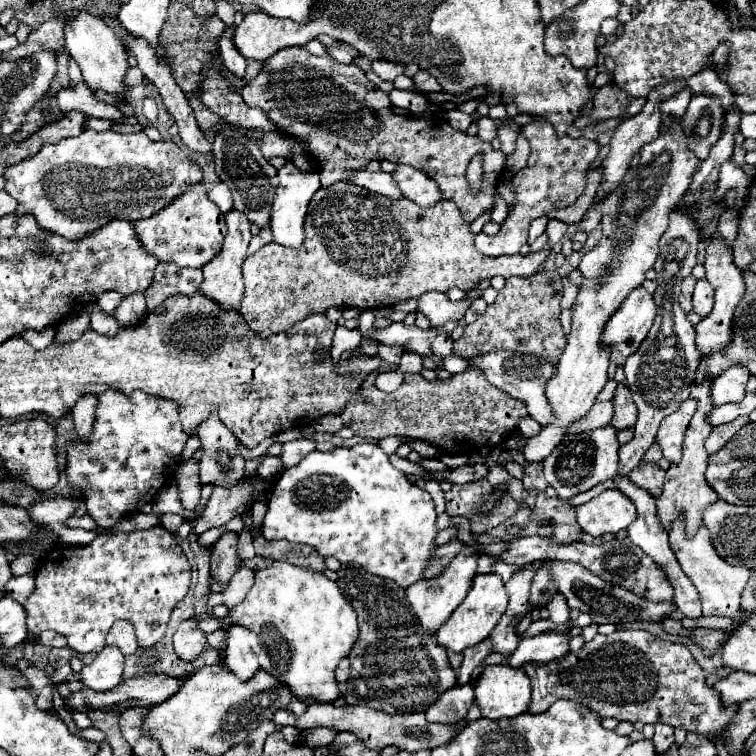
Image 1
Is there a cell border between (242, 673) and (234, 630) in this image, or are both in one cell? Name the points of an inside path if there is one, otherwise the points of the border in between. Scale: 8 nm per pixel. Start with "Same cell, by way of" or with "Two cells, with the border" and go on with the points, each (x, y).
Same cell, by way of (236, 652)

